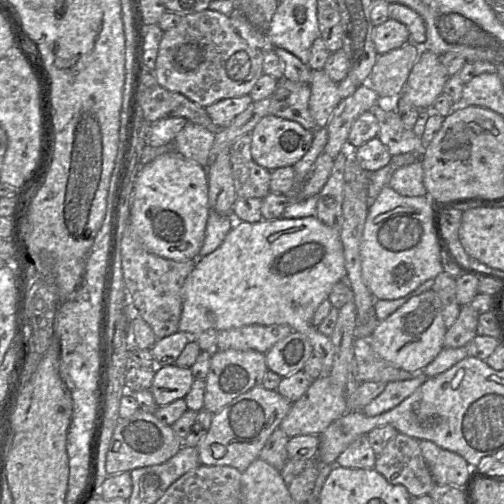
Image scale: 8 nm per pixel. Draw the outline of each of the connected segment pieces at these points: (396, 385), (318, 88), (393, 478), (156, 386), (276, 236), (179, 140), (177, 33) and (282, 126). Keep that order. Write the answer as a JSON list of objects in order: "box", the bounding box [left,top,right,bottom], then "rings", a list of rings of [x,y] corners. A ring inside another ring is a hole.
[{"box":[363,371,428,417],"rings":[[[421,371],[413,373],[413,377],[407,380],[388,382],[385,389],[363,408],[363,413],[371,417],[391,410],[409,397],[428,378]]]},{"box":[309,70,342,128],"rings":[[[312,70],[309,110],[318,128],[325,128],[342,97],[338,83],[332,81],[324,70]]]},{"box":[374,433,436,497],"rings":[[[397,433],[376,456],[374,469],[388,483],[403,485],[411,497],[428,495],[436,485],[422,455],[419,440]]]},{"box":[149,364,194,406],"rings":[[[171,364],[156,371],[149,390],[158,406],[166,406],[177,399],[185,398],[194,380],[189,368]]]},{"box":[178,216,346,375],"rings":[[[316,216],[262,219],[256,223],[237,220],[216,250],[195,260],[195,267],[182,287],[178,331],[190,334],[193,339],[209,329],[220,332],[248,325],[288,325],[292,331],[306,336],[321,358],[323,374],[329,375],[333,363],[332,341],[317,330],[312,318],[319,305],[328,299],[333,286],[341,280],[346,280],[346,268],[340,230],[323,224]]]},{"box":[174,122,215,170],"rings":[[[188,122],[174,138],[174,149],[183,157],[196,162],[207,170],[214,138],[215,129],[209,130],[198,124]]]},{"box":[153,9,264,107],"rings":[[[206,9],[182,16],[175,27],[164,31],[153,74],[160,86],[207,107],[223,99],[248,95],[263,74],[264,49],[251,47],[236,31],[230,17]],[[185,43],[197,44],[202,52],[200,65],[188,72],[176,69],[175,53]]]},{"box":[251,116,314,171],"rings":[[[264,116],[251,131],[251,155],[268,171],[293,166],[310,149],[314,132],[297,122]]]}]

